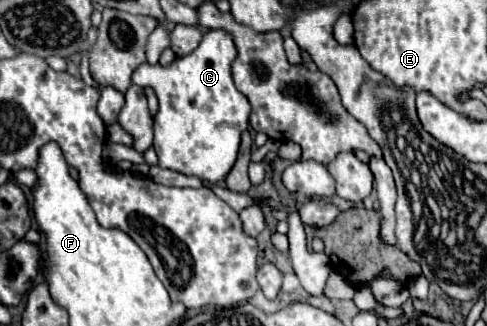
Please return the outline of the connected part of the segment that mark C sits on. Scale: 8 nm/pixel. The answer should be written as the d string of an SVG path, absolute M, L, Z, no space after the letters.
M209 31L205 33L203 41L199 47L185 55L183 59L175 59L171 65L139 65L133 71L131 81L135 85L147 85L155 91L159 99L159 113L155 115L155 151L159 155L159 167L183 173L183 175L195 175L207 185L215 185L227 177L231 171L237 151L239 151L239 141L241 133L249 127L249 113L251 113L251 103L249 99L235 87L233 75L231 75L231 63L237 57L237 47L231 37L231 33L225 31Z

